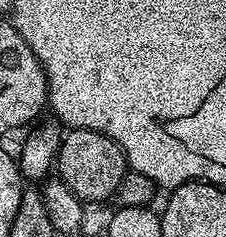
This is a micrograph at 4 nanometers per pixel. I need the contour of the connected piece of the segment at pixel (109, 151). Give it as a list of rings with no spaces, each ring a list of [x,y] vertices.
[[[68,129],[61,136],[60,150],[56,152],[55,172],[59,180],[82,203],[88,201],[104,201],[115,194],[118,183],[122,183],[124,174],[129,172],[128,162],[124,159],[124,152],[106,135],[89,129]]]

